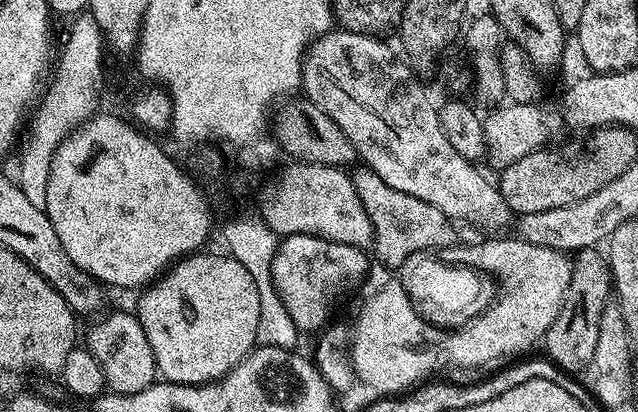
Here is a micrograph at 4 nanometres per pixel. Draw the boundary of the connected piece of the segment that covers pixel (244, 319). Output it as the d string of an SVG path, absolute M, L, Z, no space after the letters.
M201 250L193 255L185 256L182 260L177 260L159 280L147 285L142 292L144 297L140 300L138 319L142 330L146 330L146 338L150 338L150 350L154 350L156 371L169 384L210 384L213 380L221 380L231 368L238 366L238 362L246 359L248 353L257 347L256 335L258 334L258 306L260 305L260 299L258 298L258 286L254 286L254 278L250 278L246 266L242 266L242 262L235 260L231 254L219 256L216 252L208 251Z

